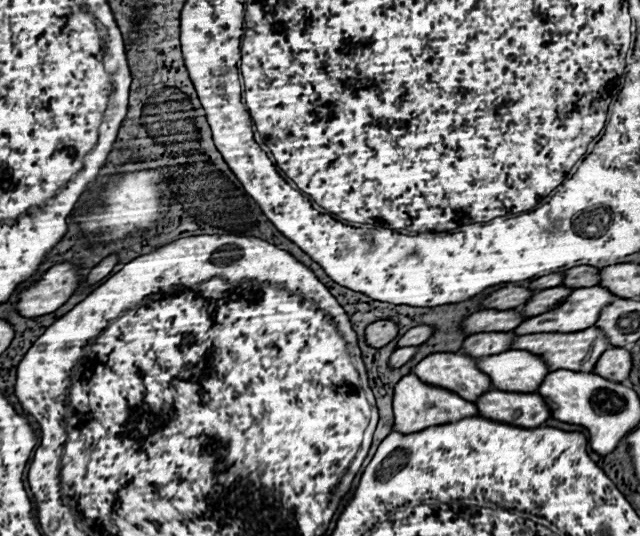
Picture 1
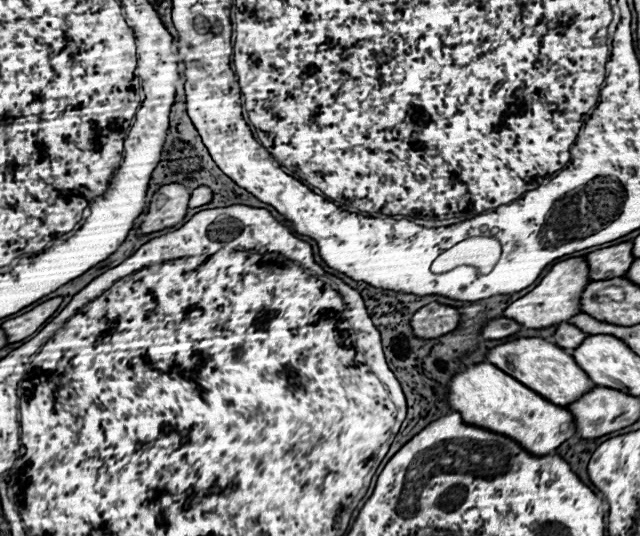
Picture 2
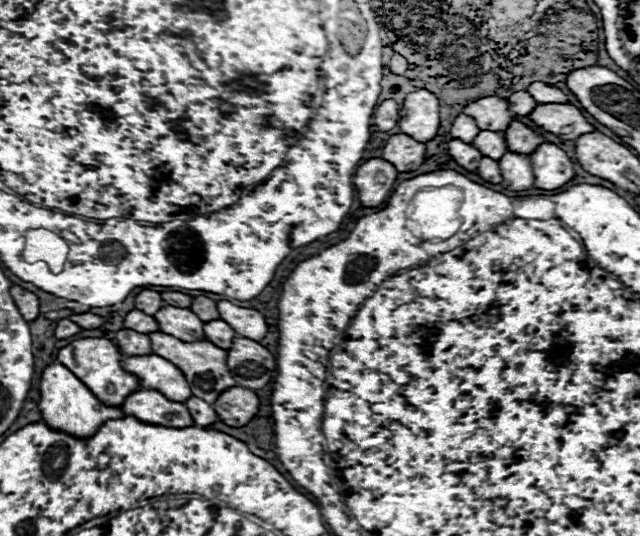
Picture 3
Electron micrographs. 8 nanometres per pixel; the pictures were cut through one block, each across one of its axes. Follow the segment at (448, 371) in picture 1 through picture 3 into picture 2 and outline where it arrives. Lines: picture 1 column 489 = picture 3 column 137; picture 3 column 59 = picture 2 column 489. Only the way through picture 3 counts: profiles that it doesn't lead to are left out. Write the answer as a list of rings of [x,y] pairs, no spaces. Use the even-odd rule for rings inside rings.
[[[518,338],[514,342],[492,348],[486,358],[488,358],[488,362],[498,366],[512,378],[520,380],[524,386],[532,388],[534,392],[538,392],[540,396],[550,400],[552,404],[566,406],[572,400],[578,400],[580,394],[590,392],[596,386],[596,384],[592,384],[588,374],[576,364],[576,360],[572,358],[570,352],[566,352],[564,348],[552,344],[544,338]]]

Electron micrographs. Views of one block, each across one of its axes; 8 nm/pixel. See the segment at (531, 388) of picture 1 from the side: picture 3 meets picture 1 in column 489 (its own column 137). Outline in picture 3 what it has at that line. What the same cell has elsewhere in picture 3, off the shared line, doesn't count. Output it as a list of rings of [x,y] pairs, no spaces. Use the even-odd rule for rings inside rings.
[[[150,354],[124,358],[122,368],[136,374],[144,388],[158,390],[166,394],[170,400],[186,402],[192,396],[182,372],[178,372],[178,368],[174,368],[174,364],[170,364],[168,360],[162,360],[162,356]]]

